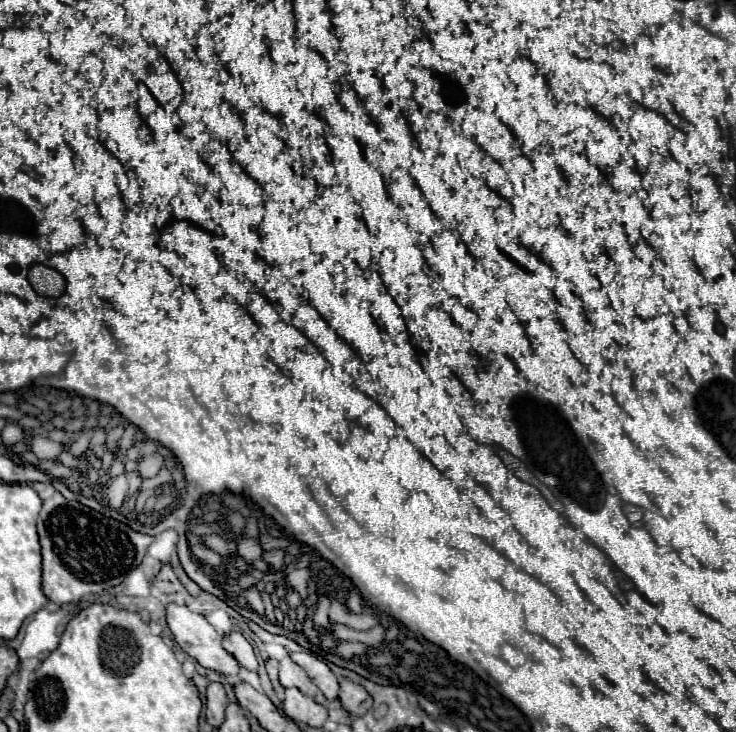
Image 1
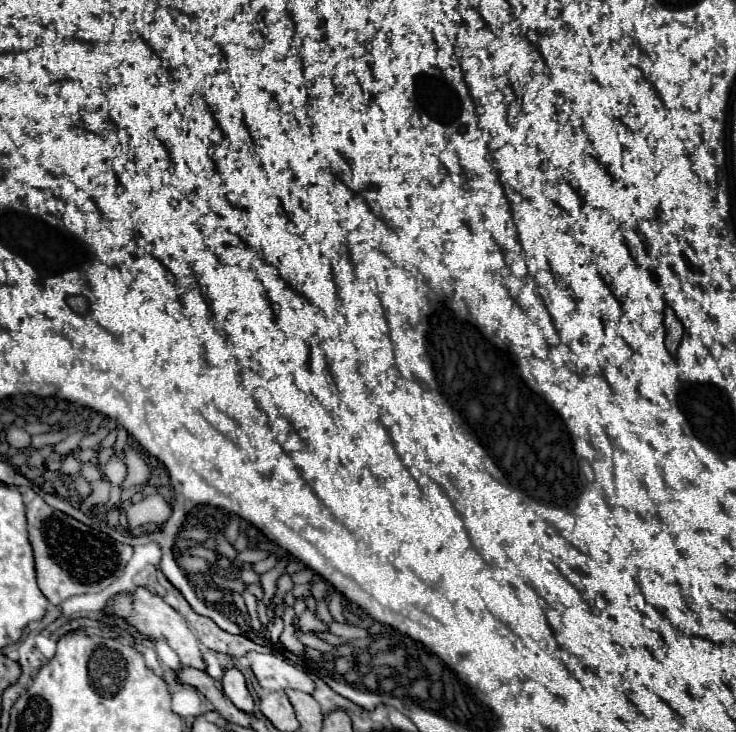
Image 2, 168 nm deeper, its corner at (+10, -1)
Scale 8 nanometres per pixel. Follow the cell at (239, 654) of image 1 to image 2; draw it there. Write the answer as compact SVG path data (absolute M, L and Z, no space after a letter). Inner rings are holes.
M228 669L222 677L222 691L224 695L240 709L244 711L246 715L252 715L254 713L254 701L252 701L252 695L246 687L246 681L244 681L244 675L238 671L238 669Z

